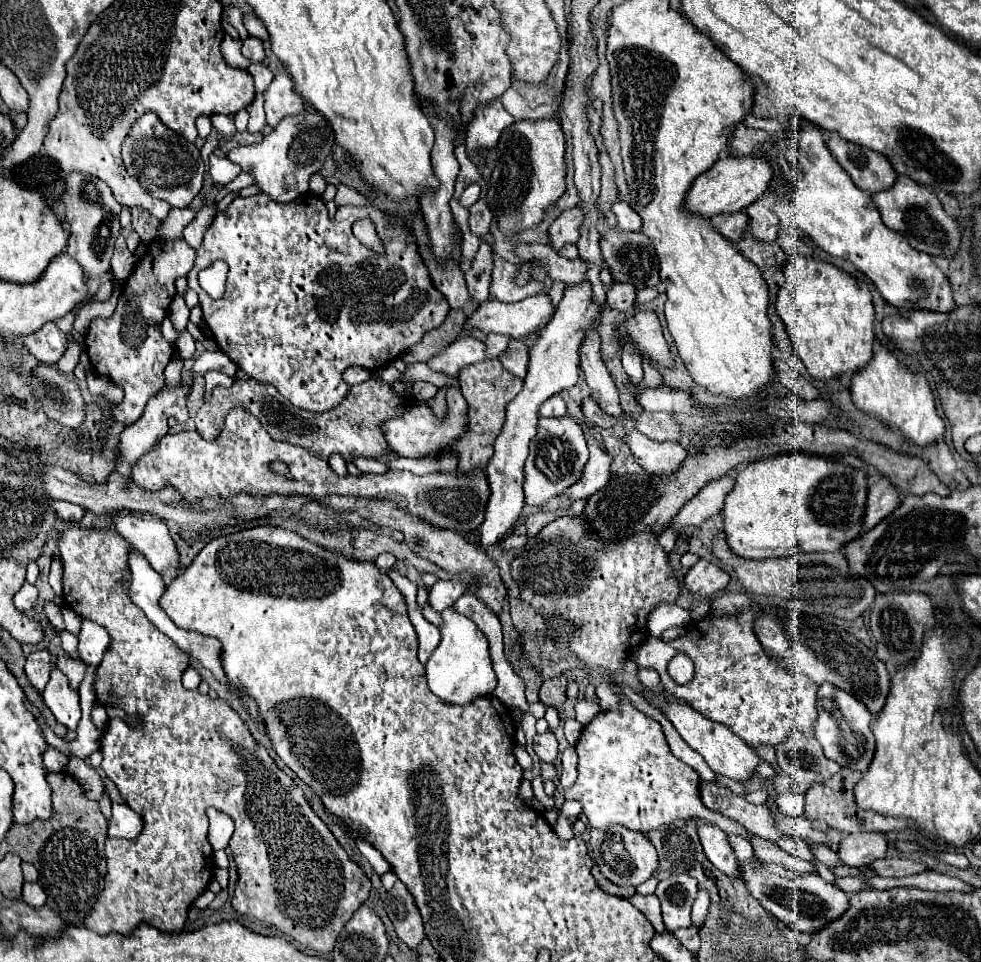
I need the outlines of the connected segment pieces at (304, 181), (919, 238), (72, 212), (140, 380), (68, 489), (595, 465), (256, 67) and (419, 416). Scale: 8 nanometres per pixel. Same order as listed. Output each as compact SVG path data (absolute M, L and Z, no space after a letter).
M309 107L299 115L287 115L287 119L281 119L279 125L259 143L235 147L229 153L229 159L239 163L245 173L251 173L263 193L283 203L309 191L309 177L321 169L325 157L331 153L333 143L333 129L319 111Z
M897 177L895 185L889 191L875 193L873 195L875 205L879 207L883 223L907 237L909 245L917 251L929 253L931 257L943 257L943 259L953 259L961 247L961 229L955 217L947 215L941 207L941 201L937 195L919 183L915 183L909 177Z
M69 173L67 177L67 189L63 195L65 201L65 221L69 223L69 245L67 253L83 267L83 273L87 279L99 279L103 277L111 265L111 255L113 255L113 245L115 239L119 237L119 213L121 205L113 197L109 185L93 175L85 173Z
M183 239L153 241L147 253L137 261L133 275L125 281L115 313L107 319L93 319L85 335L87 355L99 375L109 377L123 387L125 397L119 405L111 405L111 415L127 425L135 423L143 413L147 399L165 387L165 367L175 357L175 345L161 335L161 323L177 295L175 279L185 277L195 261L195 249Z
M45 467L45 491L53 499L65 499L71 503L81 505L83 509L95 513L95 515L113 515L119 509L129 509L129 511L141 511L149 513L153 517L165 519L167 523L201 523L201 525L211 525L211 523L231 523L231 521L255 521L273 513L299 513L303 503L309 503L313 495L279 495L271 493L265 497L251 495L251 493L237 493L231 499L197 499L197 501L187 501L183 495L179 495L177 489L173 489L169 483L163 487L163 491L145 491L135 481L131 475L125 475L121 471L113 471L111 479L107 479L105 485L91 485L83 479L79 479L75 473L65 471L61 467Z
M591 443L589 451L591 455L589 455L587 467L583 469L581 479L565 491L571 497L571 501L591 497L595 491L603 489L611 479L611 463L613 463L611 455L597 443Z
M253 63L247 71L253 75L253 79L255 79L255 89L257 89L259 93L263 93L263 91L267 89L267 85L273 81L271 69L269 69L267 65L263 65L263 63Z
M455 386L447 390L446 401L449 413L445 421L439 421L426 402L413 402L403 417L385 423L383 431L391 451L395 451L401 457L423 457L425 453L437 453L445 449L451 441L459 439L467 429L467 401L463 399L460 389Z

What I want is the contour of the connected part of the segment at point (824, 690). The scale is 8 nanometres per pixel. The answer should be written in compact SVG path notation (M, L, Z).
M821 683L817 689L817 719L813 723L815 739L821 743L825 755L839 763L841 767L855 767L855 771L865 773L873 753L875 753L875 737L869 729L869 723L873 719L871 711L855 699L851 693L831 685L831 683Z

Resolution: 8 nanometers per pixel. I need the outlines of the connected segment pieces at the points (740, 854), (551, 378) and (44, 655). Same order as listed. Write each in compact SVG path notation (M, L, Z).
M729 833L729 839L731 839L731 845L735 849L735 855L737 855L737 859L741 863L751 863L753 859L757 859L755 853L753 853L753 847L743 837L735 837L735 835Z
M587 279L565 287L565 295L557 305L551 323L541 331L541 337L529 349L529 367L523 379L523 391L507 405L507 421L495 439L495 453L487 465L487 477L491 485L491 499L485 511L485 521L477 529L481 545L495 545L515 525L523 511L523 463L529 453L529 441L537 433L535 423L539 419L539 407L563 389L571 389L579 377L579 347L585 341L585 331L595 323L599 307L593 301L593 287Z
M49 651L31 653L27 657L27 663L25 663L25 673L29 677L29 683L37 691L43 691L43 687L47 685L49 673L51 673L51 655L49 655Z

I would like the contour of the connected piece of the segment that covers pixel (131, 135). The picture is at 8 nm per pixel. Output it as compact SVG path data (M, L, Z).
M147 111L143 113L129 129L123 147L121 147L123 163L127 173L139 181L139 185L153 197L167 201L171 207L189 207L193 197L203 187L205 165L199 155L195 143L189 143L169 127L161 123L161 119Z

